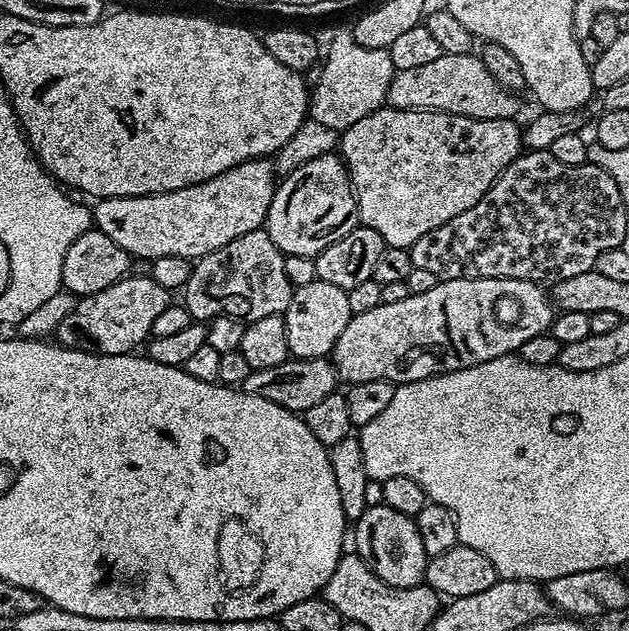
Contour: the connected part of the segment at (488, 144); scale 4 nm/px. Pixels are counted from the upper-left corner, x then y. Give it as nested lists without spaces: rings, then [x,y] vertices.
[[[381,108],[370,112],[368,116],[363,116],[356,124],[352,124],[339,135],[338,153],[344,159],[345,166],[348,167],[348,175],[352,178],[352,191],[356,194],[356,216],[361,226],[374,228],[378,236],[382,236],[385,246],[394,248],[409,249],[426,236],[426,232],[434,232],[442,224],[454,220],[454,216],[462,216],[466,208],[474,208],[482,196],[498,180],[498,176],[512,161],[519,156],[524,146],[524,136],[522,126],[519,121],[510,118],[499,118],[498,120],[482,120],[481,118],[467,118],[457,114],[444,114],[441,110],[394,110],[391,108]]]

